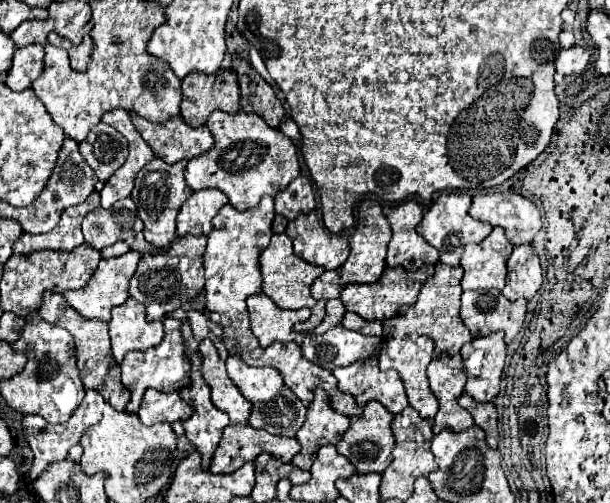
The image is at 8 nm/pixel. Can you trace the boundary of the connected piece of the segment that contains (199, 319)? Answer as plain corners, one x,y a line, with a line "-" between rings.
176,309
176,311
172,313
172,317
180,319
180,321
190,321
190,327
192,327
194,337
196,337
198,341
202,341
202,339
206,339
206,337
212,339
212,343
216,345
216,349
218,349
218,353
220,353
220,359
226,361
228,351
226,351
226,347
224,347
224,343
222,343
222,327
220,327
220,325
214,325
204,313
196,311
196,309
190,309
190,311

